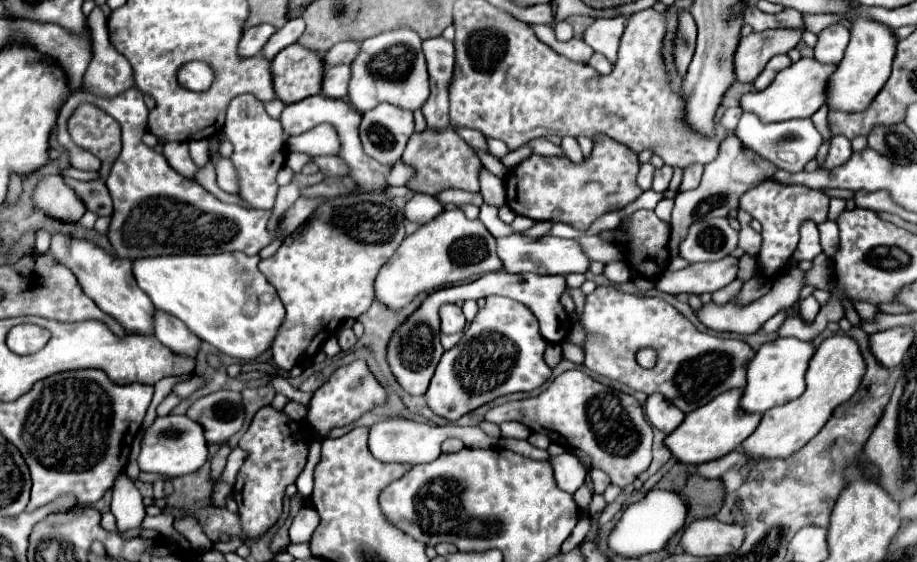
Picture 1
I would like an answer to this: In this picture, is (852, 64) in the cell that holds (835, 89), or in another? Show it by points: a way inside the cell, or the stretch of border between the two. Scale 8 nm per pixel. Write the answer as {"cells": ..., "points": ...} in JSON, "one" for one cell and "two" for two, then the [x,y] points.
{"cells":"one","points":[[847,78]]}

